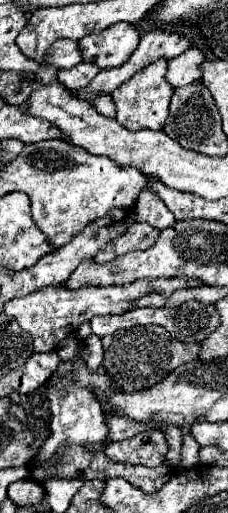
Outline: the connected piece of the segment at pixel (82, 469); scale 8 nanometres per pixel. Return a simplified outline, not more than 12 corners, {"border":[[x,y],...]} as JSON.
{"border":[[60,368],[46,392],[52,436],[30,460],[34,480],[124,478],[146,494],[172,476],[104,454],[96,396]]}

